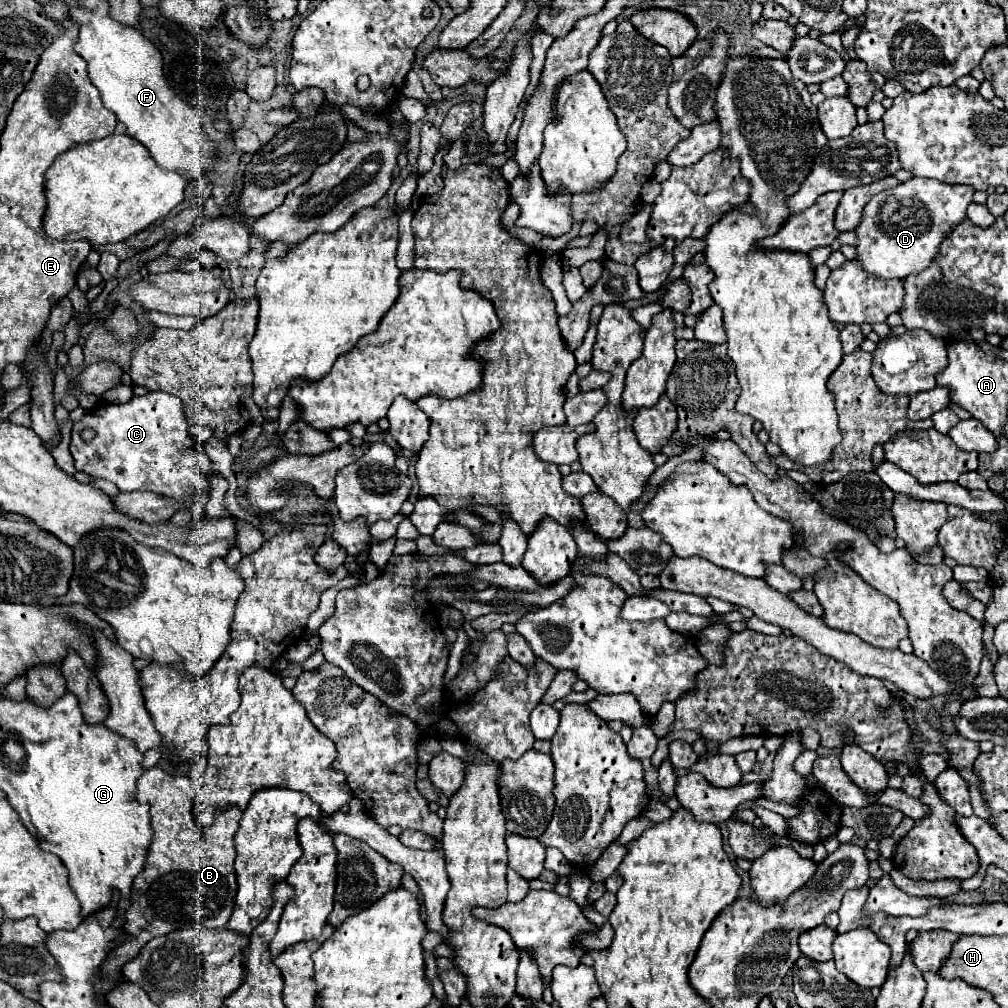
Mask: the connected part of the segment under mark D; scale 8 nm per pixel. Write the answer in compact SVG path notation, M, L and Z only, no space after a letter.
M910 178L898 186L878 192L864 206L860 224L856 226L856 260L876 278L904 278L922 272L936 256L944 236L966 218L966 208L974 196L974 188L966 184L944 184L932 178Z

